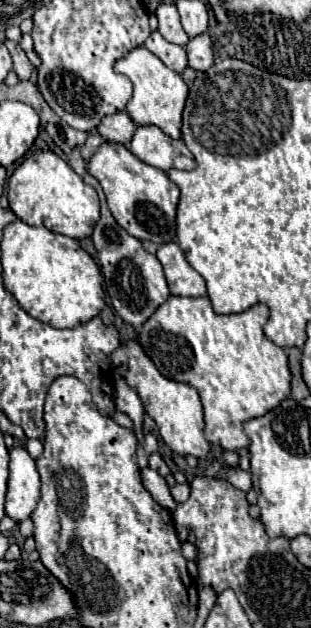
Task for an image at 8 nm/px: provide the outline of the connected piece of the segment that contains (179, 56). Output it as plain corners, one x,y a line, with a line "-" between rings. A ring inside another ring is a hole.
151,32
151,36
147,38
145,46
147,46
157,58
161,58
163,64
169,66
171,70
183,74
183,70
187,68
187,52
185,52
185,46
167,42
159,32

